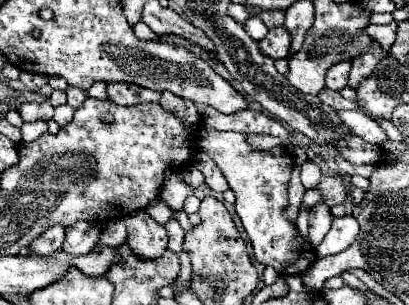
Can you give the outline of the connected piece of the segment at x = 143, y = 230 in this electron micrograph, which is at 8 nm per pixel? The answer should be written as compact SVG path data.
M145 210L125 216L127 246L139 258L159 258L167 248L165 226L157 224Z

